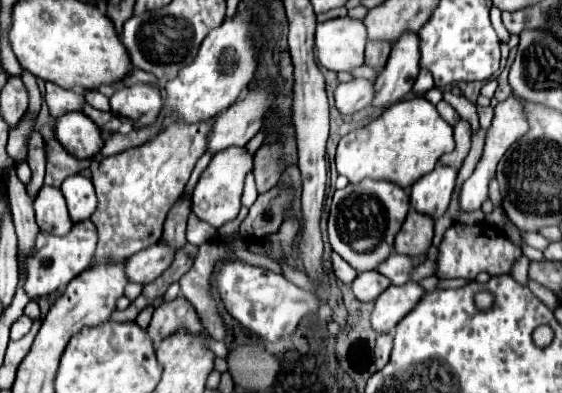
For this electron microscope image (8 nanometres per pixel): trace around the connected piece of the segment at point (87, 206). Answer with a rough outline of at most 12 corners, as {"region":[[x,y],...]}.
{"region":[[81,174],[61,184],[73,224],[95,212],[93,184]]}

